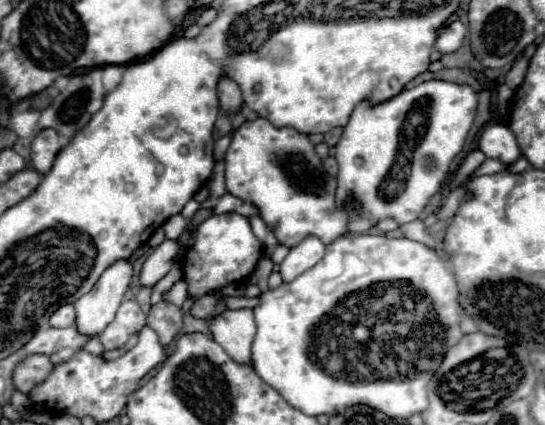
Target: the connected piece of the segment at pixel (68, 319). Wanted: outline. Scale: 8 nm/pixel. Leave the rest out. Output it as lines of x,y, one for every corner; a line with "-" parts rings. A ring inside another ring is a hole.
64,305
64,307
58,307
58,309
52,313
50,325
52,325
52,327
72,327
72,325
74,325
74,319
76,319
74,307
72,307
72,305

